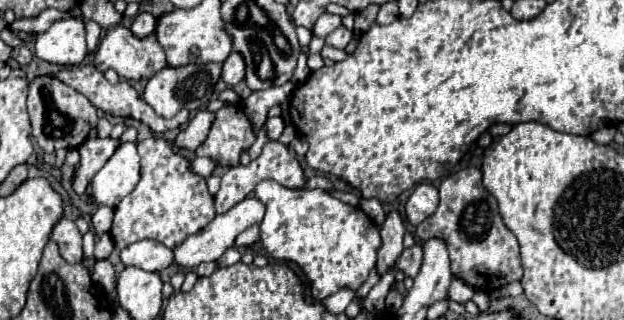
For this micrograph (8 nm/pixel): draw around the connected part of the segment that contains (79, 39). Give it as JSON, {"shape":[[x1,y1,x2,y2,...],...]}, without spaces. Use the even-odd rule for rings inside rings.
{"shape":[[78,18,58,20,36,38,34,54,50,64,78,66,86,58,84,22]]}

